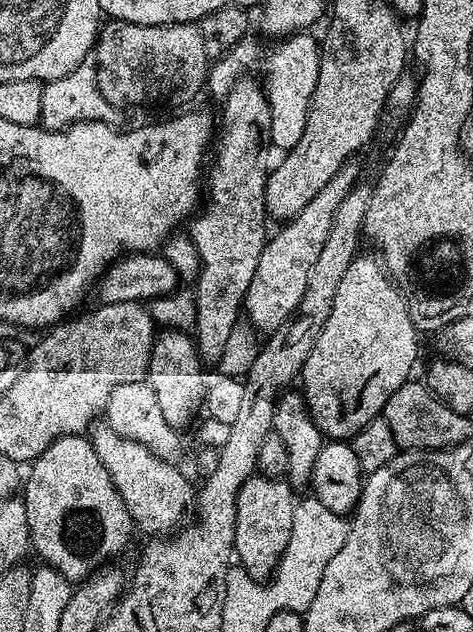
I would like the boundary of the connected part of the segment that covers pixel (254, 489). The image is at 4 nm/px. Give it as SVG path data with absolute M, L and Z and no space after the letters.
M256 473L241 485L237 497L237 521L233 555L242 570L251 578L266 581L275 573L279 559L285 553L289 533L293 529L293 513L297 502L293 488L286 478L270 479L268 475Z

